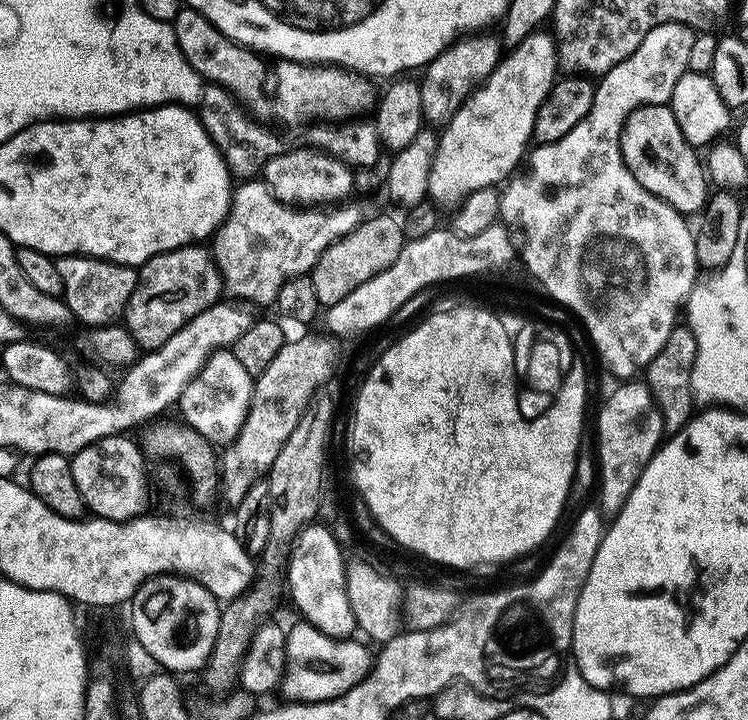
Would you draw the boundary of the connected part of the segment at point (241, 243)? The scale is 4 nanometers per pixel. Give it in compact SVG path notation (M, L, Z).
M248 178L241 184L244 185L241 188L239 185L232 193L232 205L228 216L216 229L210 250L224 278L225 289L229 293L232 291L237 301L249 302L254 306L275 305L278 290L282 290L282 282L311 273L322 250L326 250L326 246L330 246L338 238L350 234L350 230L357 228L366 218L366 211L364 212L360 204L340 202L335 206L293 206L284 204L277 198L263 179Z

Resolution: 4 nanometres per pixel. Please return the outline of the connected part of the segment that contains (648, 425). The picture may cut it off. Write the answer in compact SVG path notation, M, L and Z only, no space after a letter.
M628 378L604 400L596 416L596 452L600 455L600 501L601 513L615 514L622 510L630 490L638 482L642 470L650 462L666 436L664 419L647 383Z

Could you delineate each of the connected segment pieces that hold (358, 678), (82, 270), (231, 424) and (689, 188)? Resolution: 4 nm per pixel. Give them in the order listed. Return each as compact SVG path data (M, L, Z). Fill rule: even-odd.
M289 631L286 636L288 666L284 669L282 692L289 701L313 704L333 700L368 677L370 668L367 663L360 664L360 644L356 638L334 640L325 638L321 632L307 631Z
M61 256L56 265L61 275L64 304L73 317L81 320L81 325L115 325L123 317L136 285L137 269L133 265L97 260L94 256Z
M230 350L213 352L202 366L196 379L191 380L186 386L186 390L180 395L178 409L180 408L181 414L184 415L183 421L194 431L197 431L202 438L208 440L209 444L226 446L238 434L238 430L241 429L242 422L248 413L248 407L252 401L253 383L254 377L243 369L242 362L238 362L238 358L233 352Z
M647 104L631 112L624 123L620 145L630 174L634 174L650 194L662 198L662 202L674 206L674 210L682 214L703 213L710 195L708 173L701 153L696 153L699 151L686 142L682 130L678 130L678 122L668 104Z

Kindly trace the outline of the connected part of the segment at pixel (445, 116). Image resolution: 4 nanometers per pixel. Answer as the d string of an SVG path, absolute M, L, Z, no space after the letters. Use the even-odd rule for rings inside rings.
M477 30L471 34L461 35L423 69L420 89L425 121L447 122L459 110L462 102L466 102L473 88L500 65L502 40L499 35L491 36L490 33L488 30Z

